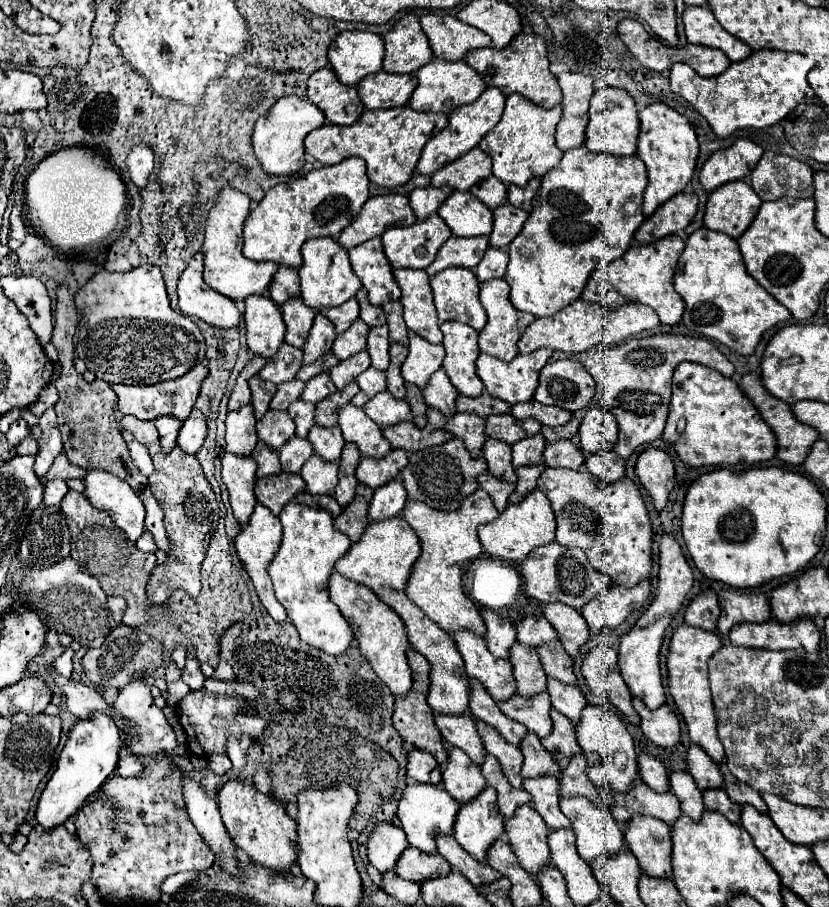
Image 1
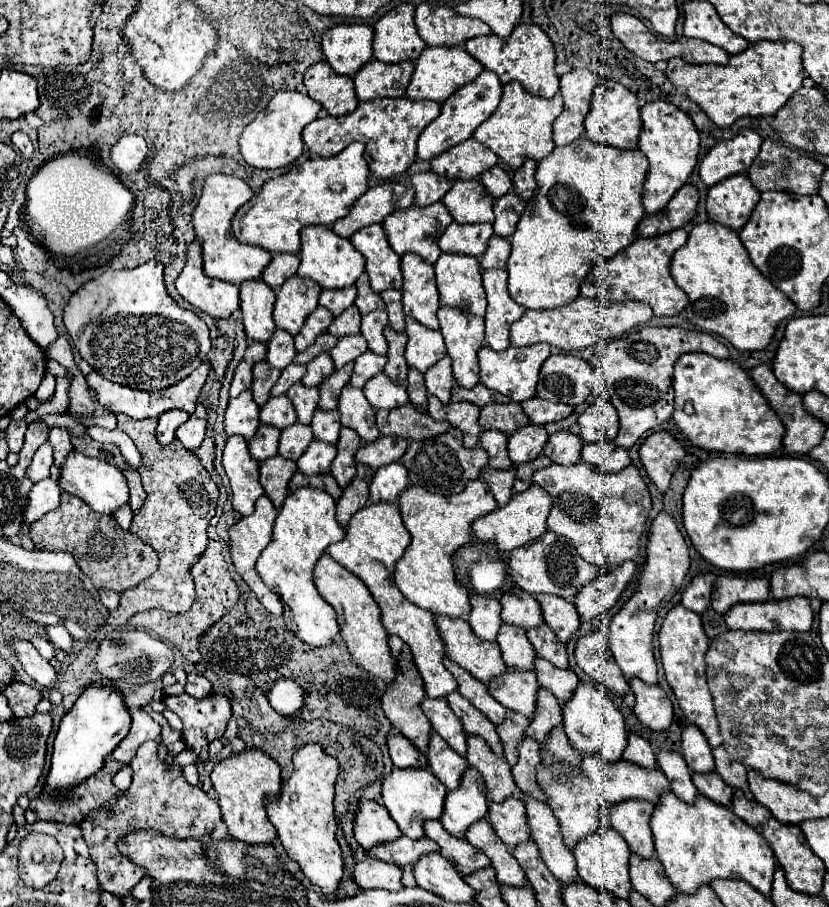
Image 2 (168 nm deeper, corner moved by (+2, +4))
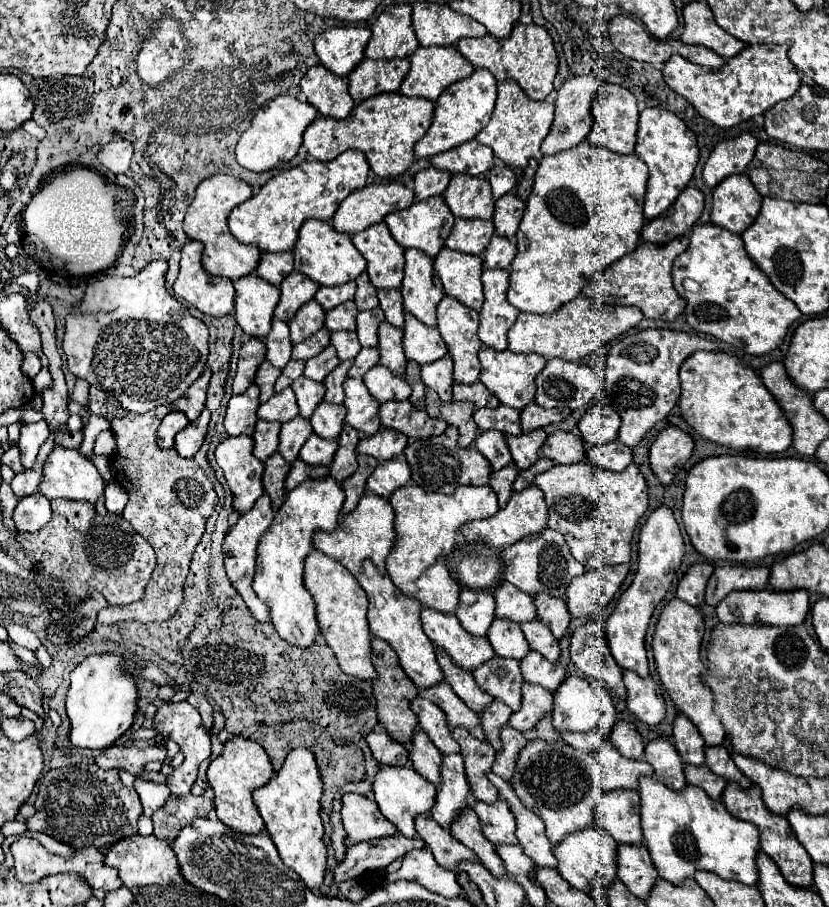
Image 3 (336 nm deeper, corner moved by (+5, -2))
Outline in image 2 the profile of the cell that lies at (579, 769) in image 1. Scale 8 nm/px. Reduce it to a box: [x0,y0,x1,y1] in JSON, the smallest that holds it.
[542,728,582,768]

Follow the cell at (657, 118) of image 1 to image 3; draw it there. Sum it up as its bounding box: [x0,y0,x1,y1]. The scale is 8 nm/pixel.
[635,108,699,220]

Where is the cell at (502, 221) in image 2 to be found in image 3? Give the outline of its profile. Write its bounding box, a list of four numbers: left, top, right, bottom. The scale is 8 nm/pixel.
[493,192,525,238]

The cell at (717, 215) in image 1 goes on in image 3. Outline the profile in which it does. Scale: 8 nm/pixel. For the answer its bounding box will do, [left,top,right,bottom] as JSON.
[713,174,763,234]

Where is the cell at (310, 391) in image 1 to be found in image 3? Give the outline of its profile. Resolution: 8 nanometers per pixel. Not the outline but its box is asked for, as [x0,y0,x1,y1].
[303,344,339,382]

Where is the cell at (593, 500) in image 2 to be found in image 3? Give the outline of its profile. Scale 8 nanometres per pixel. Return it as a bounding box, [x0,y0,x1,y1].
[535,460,647,570]

